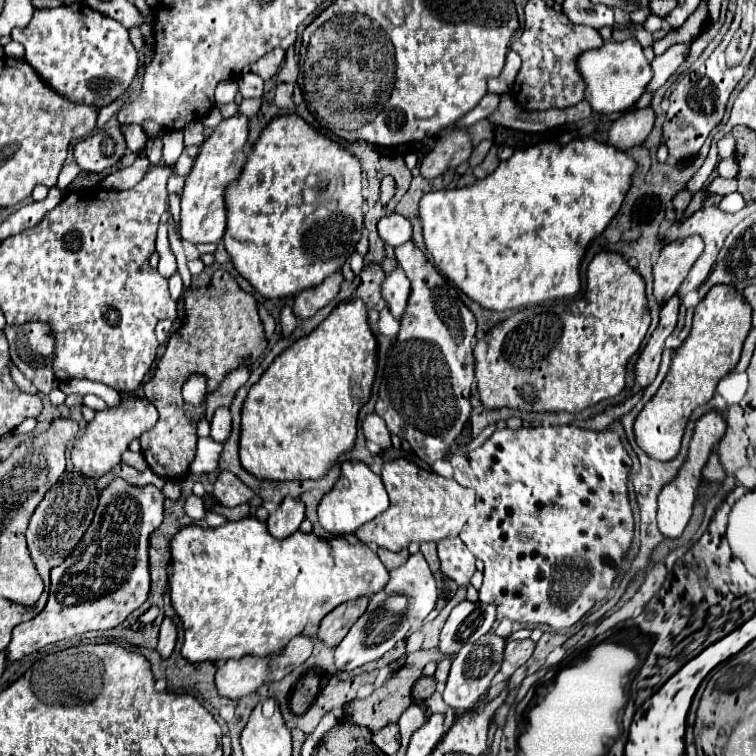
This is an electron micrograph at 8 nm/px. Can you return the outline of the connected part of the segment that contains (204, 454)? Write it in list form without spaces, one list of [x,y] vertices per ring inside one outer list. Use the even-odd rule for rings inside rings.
[[[201,437],[197,443],[197,455],[191,465],[191,473],[205,475],[205,473],[215,471],[221,449],[223,449],[221,443],[215,443],[211,437]]]

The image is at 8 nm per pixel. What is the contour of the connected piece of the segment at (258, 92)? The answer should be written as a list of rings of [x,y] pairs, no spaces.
[[[247,73],[239,77],[239,93],[243,97],[261,97],[263,95],[263,79],[255,73]]]

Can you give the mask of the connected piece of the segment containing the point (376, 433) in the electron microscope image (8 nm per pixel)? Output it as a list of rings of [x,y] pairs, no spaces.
[[[369,413],[363,419],[363,435],[365,435],[365,439],[377,443],[381,449],[391,447],[391,433],[389,433],[385,421],[377,413]]]

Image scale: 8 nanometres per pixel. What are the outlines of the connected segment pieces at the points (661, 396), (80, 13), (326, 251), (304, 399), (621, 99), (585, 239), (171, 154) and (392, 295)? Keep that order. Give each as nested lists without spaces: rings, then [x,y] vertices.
[[[715,285],[695,307],[689,337],[675,351],[671,367],[653,399],[637,415],[633,431],[637,445],[655,461],[671,461],[681,447],[683,429],[691,411],[707,403],[721,377],[731,373],[741,355],[741,343],[751,329],[751,305],[729,285]]]
[[[85,3],[61,5],[57,9],[37,9],[33,19],[23,29],[13,29],[11,39],[19,41],[25,47],[25,61],[59,93],[67,95],[77,103],[91,103],[105,107],[115,101],[125,89],[129,89],[133,77],[139,71],[139,57],[131,45],[129,31],[115,19],[101,15],[87,7]]]
[[[279,115],[273,117],[265,129],[261,131],[251,155],[247,157],[243,171],[239,175],[239,179],[235,179],[233,183],[229,183],[229,187],[225,189],[225,209],[227,209],[227,231],[223,237],[225,249],[231,255],[231,261],[235,265],[235,269],[253,285],[253,289],[257,293],[261,293],[267,299],[275,299],[275,297],[291,297],[297,295],[299,291],[307,289],[307,287],[315,287],[319,283],[323,283],[331,273],[335,273],[353,253],[357,241],[359,241],[359,229],[363,225],[363,211],[361,211],[361,181],[363,181],[363,171],[361,171],[361,163],[355,155],[351,155],[349,151],[345,151],[341,145],[337,145],[335,141],[331,141],[329,137],[317,133],[311,125],[305,123],[305,119],[301,119],[299,115]]]
[[[349,299],[337,305],[335,311],[309,335],[297,339],[285,349],[249,389],[243,403],[239,461],[247,473],[267,481],[303,481],[321,479],[335,459],[349,451],[355,443],[359,409],[371,397],[375,379],[377,341],[367,325],[367,307],[361,299]]]
[[[627,39],[623,43],[609,41],[599,49],[583,51],[577,59],[577,69],[585,81],[585,101],[591,105],[593,111],[603,115],[629,109],[645,93],[645,85],[653,77],[651,65],[643,55],[643,47],[635,39]]]
[[[593,139],[571,141],[567,145],[559,145],[559,143],[553,143],[553,141],[531,145],[531,147],[523,149],[523,151],[515,151],[513,157],[507,159],[507,161],[501,161],[499,167],[489,177],[479,179],[479,181],[475,181],[469,187],[431,191],[431,193],[423,195],[421,201],[419,201],[419,215],[421,215],[421,221],[423,221],[425,247],[427,247],[427,251],[433,257],[433,265],[448,280],[453,281],[467,297],[471,297],[475,303],[479,303],[485,309],[505,311],[505,309],[530,307],[535,305],[535,303],[543,303],[543,301],[555,301],[555,299],[573,297],[579,291],[579,285],[581,285],[579,283],[579,263],[583,259],[583,251],[609,225],[609,221],[619,211],[619,207],[621,207],[621,203],[625,199],[625,193],[629,189],[633,171],[635,171],[635,161],[629,155],[625,155],[623,151],[619,151],[619,149],[611,147],[611,145],[597,143]]]
[[[169,131],[163,137],[163,161],[165,165],[175,165],[177,157],[183,153],[183,131]]]
[[[399,265],[385,277],[381,285],[381,295],[387,301],[387,307],[393,313],[393,317],[399,319],[401,313],[405,311],[405,303],[409,297],[409,279],[405,277]]]

